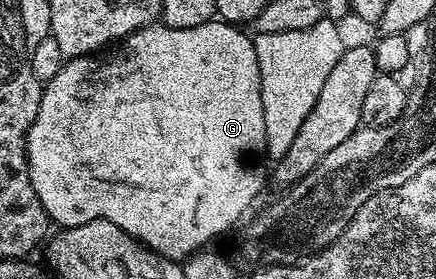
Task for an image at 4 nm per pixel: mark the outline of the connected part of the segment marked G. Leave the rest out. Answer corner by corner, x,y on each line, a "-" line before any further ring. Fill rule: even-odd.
224,21
195,25
195,29
171,29
154,25
139,29
134,35
120,40
119,46
113,49
118,51
105,53
110,55
78,55
61,64
59,73
55,73
55,77
44,84
39,113
35,113
35,121
25,136
25,156
29,159
31,185
35,185
35,193
43,209
58,228
87,225
87,221
96,219
111,221
163,258
184,261
190,255
208,248
216,235
223,234
256,201
261,191
261,171
253,158
265,151
263,93
255,45
252,38
241,31
244,30
240,26

